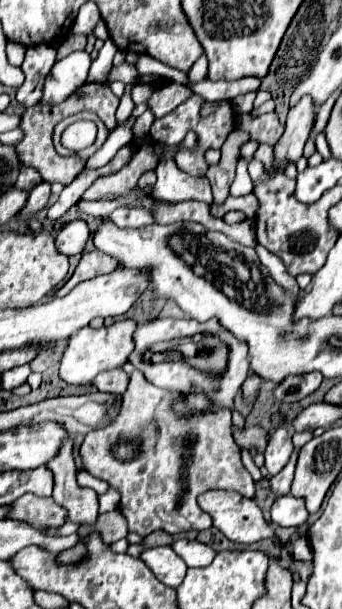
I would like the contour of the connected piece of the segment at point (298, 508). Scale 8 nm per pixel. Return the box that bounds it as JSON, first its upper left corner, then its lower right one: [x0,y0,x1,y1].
[271,494,309,528]

